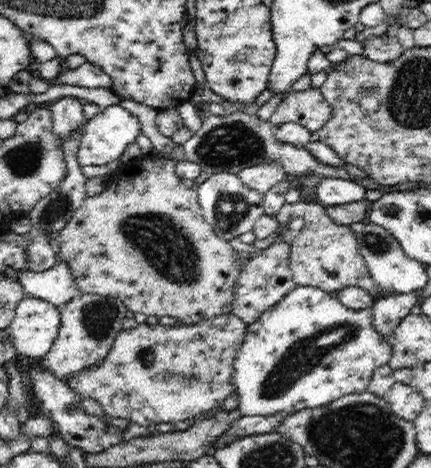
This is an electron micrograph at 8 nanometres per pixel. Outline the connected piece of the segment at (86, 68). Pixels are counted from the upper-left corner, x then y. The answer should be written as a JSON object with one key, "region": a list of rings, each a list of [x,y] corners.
{"region":[[[86,61],[75,69],[63,68],[55,79],[50,80],[50,86],[56,84],[74,85],[87,89],[111,89],[112,78],[104,73],[102,68]]]}

